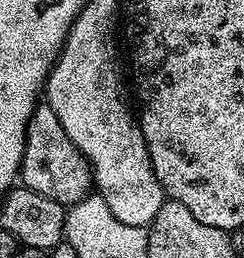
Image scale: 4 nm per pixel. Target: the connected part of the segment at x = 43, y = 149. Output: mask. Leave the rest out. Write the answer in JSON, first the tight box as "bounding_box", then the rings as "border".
{"bounding_box":[19,102,93,206],"border":[[[46,102],[37,104],[34,114],[28,123],[26,146],[20,163],[19,179],[23,187],[34,190],[46,198],[54,198],[60,204],[71,206],[79,200],[85,200],[93,191],[92,167],[88,160],[66,138],[66,130],[58,122],[58,114]]]}

